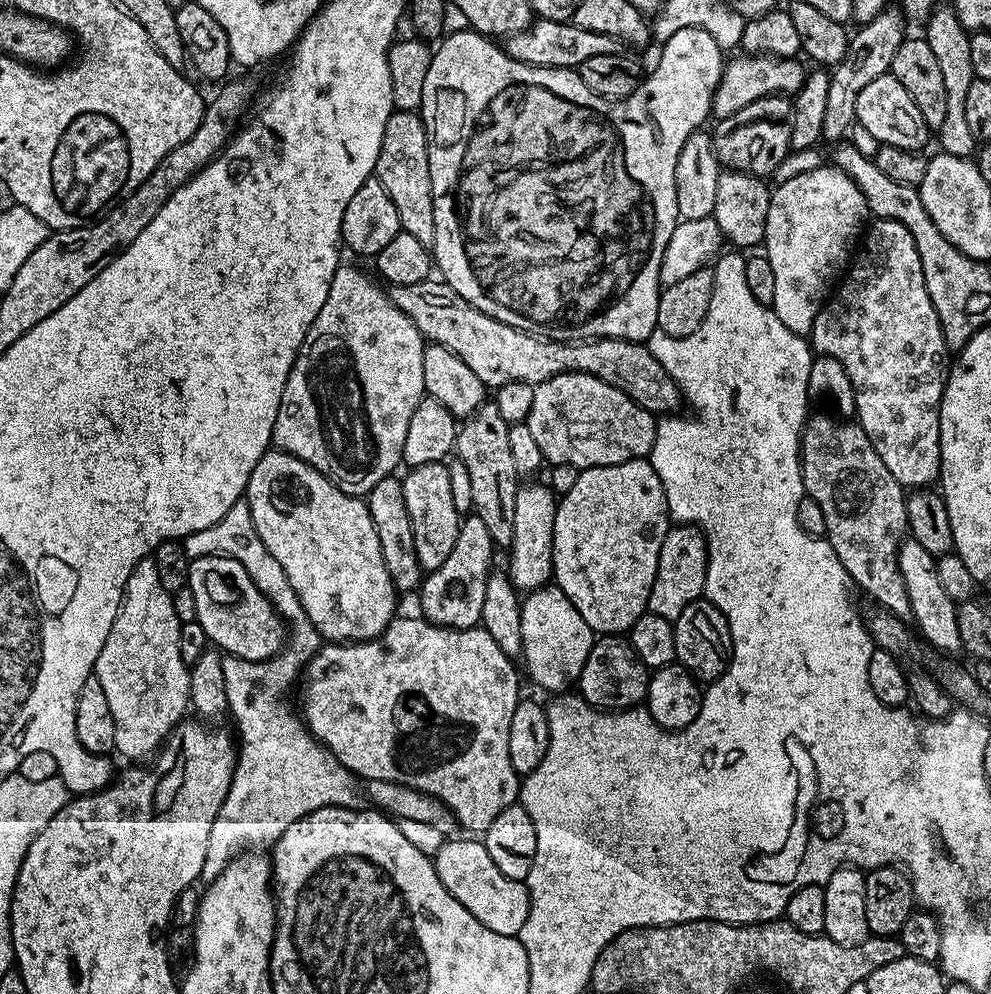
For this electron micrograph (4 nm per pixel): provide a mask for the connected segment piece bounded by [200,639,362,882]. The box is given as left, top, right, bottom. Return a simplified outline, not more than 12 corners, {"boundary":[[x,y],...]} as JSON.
{"boundary":[[321,641],[225,655],[236,769],[200,880],[357,777],[284,699]]}

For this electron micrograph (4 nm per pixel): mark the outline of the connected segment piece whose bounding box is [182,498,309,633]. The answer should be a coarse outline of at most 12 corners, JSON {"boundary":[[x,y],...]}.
{"boundary":[[247,499],[183,537],[190,558],[246,566],[289,633],[309,627],[278,558],[266,550]]}

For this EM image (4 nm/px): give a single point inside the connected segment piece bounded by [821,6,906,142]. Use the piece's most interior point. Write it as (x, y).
(870, 54)

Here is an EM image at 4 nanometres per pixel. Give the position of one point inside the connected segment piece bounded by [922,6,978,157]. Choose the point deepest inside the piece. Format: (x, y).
(950, 42)

